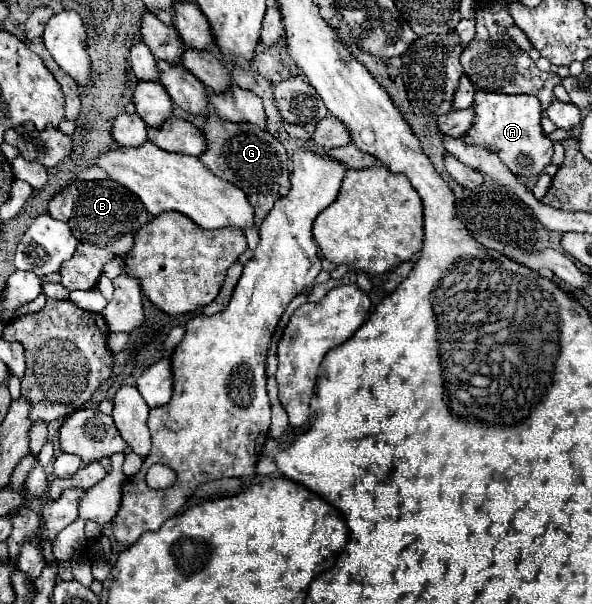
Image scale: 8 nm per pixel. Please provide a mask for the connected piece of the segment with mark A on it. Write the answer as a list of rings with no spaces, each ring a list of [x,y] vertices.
[[[476,92],[474,96],[476,122],[472,130],[464,136],[468,144],[484,146],[500,156],[500,160],[516,174],[516,176],[534,176],[542,174],[544,168],[552,160],[552,140],[542,132],[542,104],[538,98],[528,94],[508,96],[496,92]]]

